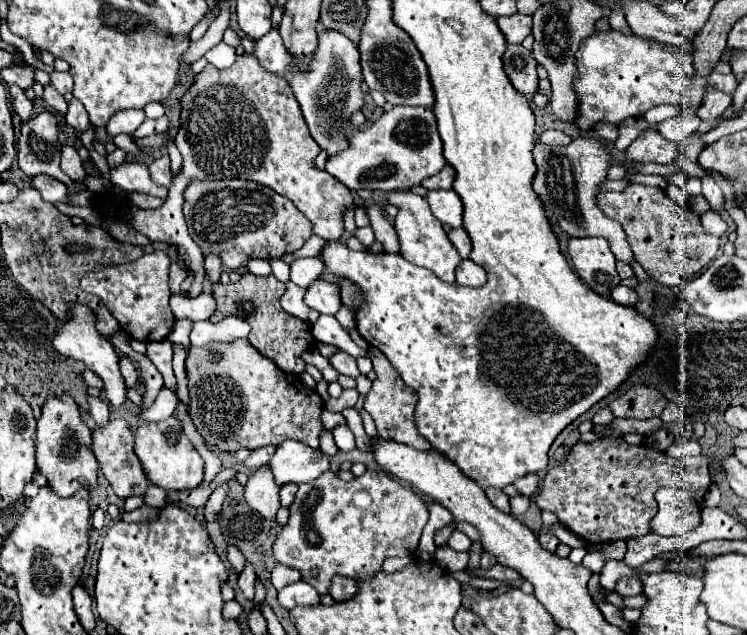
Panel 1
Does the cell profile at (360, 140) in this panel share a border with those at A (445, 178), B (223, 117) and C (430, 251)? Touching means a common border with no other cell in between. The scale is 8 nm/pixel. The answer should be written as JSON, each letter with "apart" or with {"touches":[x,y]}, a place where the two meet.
{"A":{"touches":[435,174]},"B":{"touches":[337,179]},"C":{"touches":[399,190]}}

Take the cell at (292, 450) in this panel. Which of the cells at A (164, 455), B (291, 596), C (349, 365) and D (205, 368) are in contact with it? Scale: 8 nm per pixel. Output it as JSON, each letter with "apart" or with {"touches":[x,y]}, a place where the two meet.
{"A":"apart","B":"apart","C":"apart","D":{"touches":[299,441]}}

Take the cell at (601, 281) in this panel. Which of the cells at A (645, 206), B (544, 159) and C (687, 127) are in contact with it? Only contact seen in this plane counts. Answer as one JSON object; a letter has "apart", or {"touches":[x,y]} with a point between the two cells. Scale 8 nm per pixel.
{"A":"apart","B":{"touches":[599,237]},"C":"apart"}

